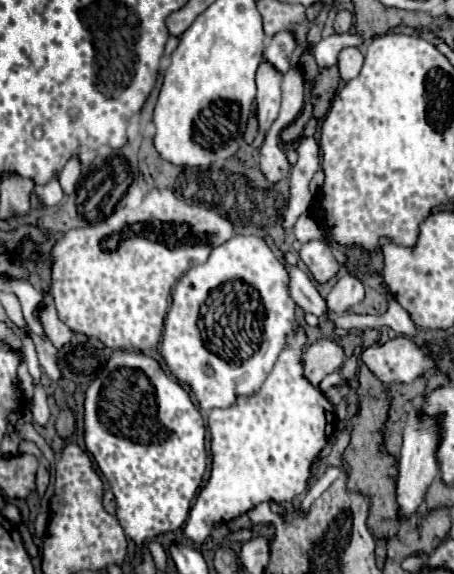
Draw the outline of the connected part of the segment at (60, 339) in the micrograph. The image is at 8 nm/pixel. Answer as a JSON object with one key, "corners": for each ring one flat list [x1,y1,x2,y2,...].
{"corners":[[47,295,45,301,47,301,47,307,41,311,41,323,43,323,43,329,45,329,47,337,51,339,51,343,58,351,61,351,66,344,71,342,74,333,71,333,71,329,57,317,51,295]]}

